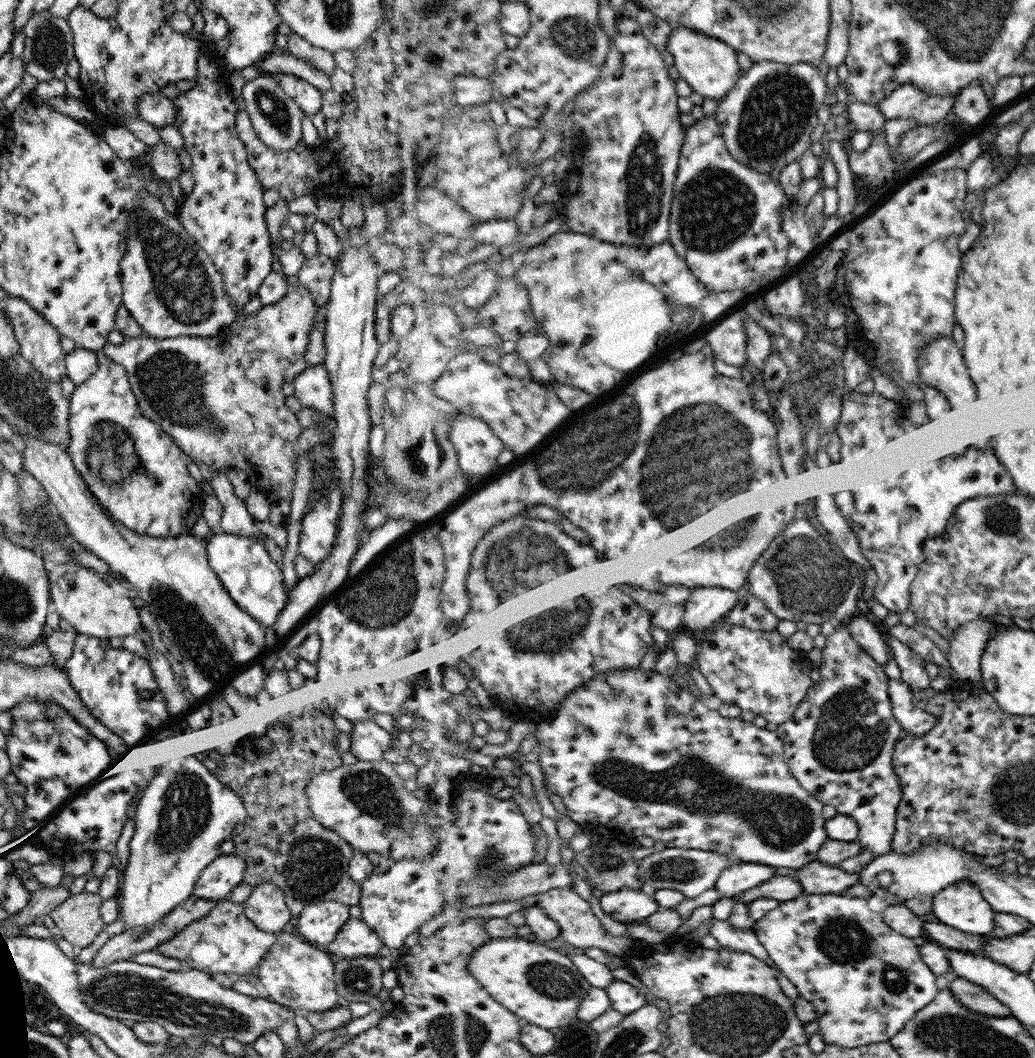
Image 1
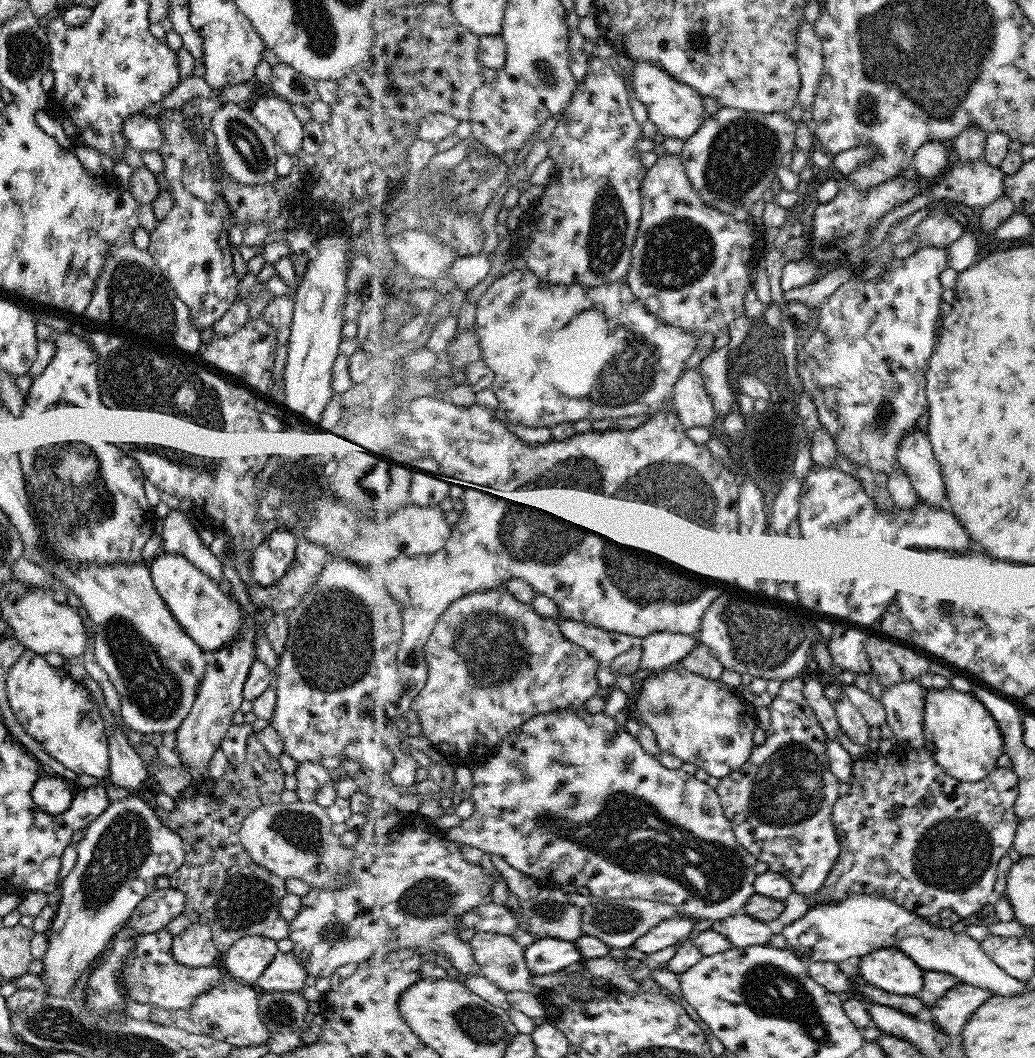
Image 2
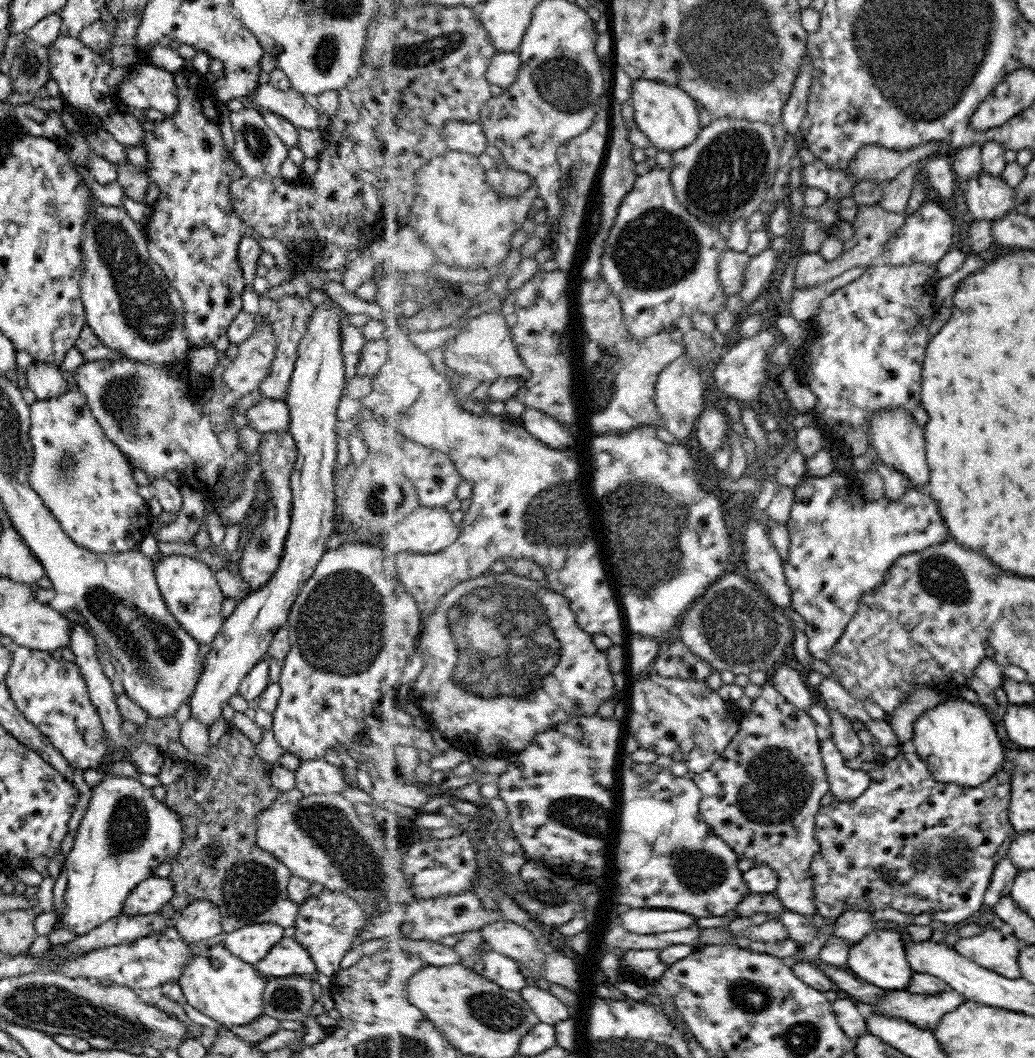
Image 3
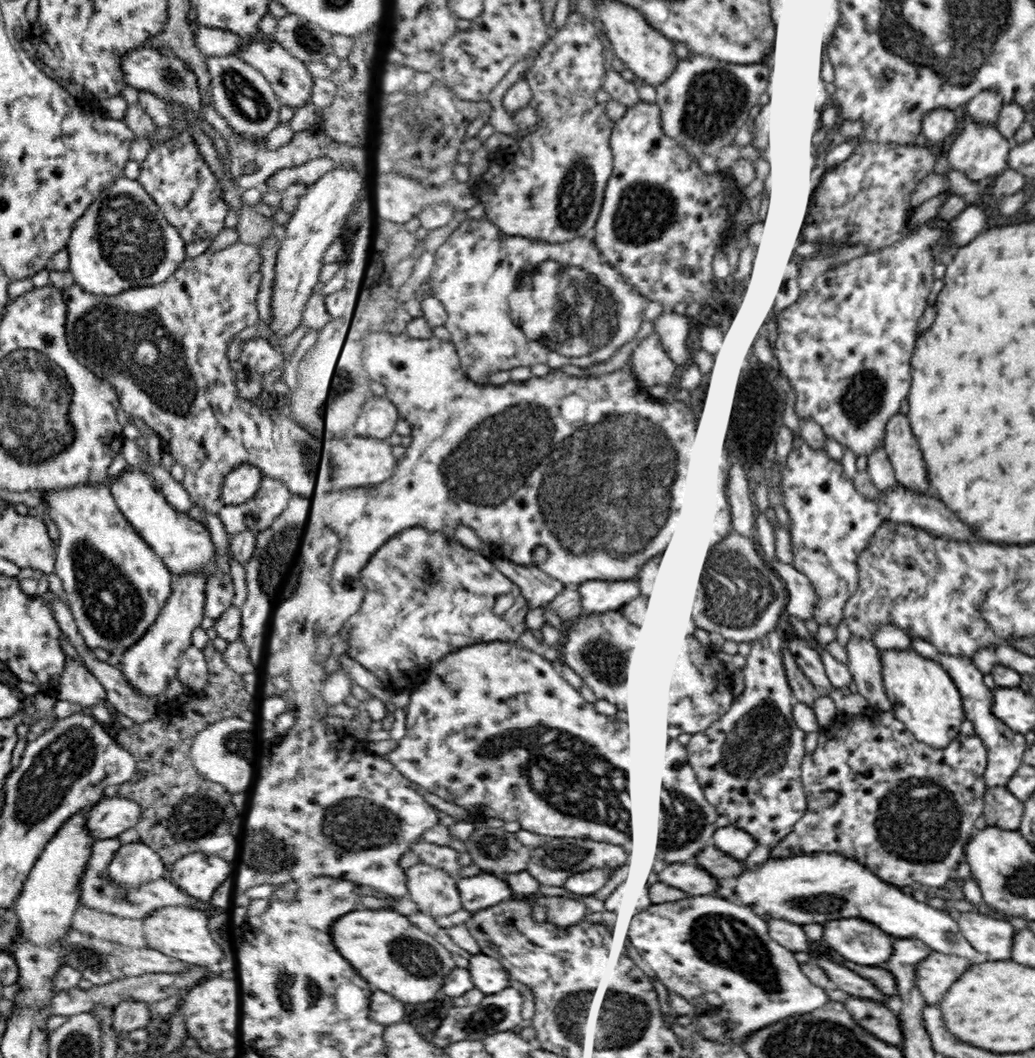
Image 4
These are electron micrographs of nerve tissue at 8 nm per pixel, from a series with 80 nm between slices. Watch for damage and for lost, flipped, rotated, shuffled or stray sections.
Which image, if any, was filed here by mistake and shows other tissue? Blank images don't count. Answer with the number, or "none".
none

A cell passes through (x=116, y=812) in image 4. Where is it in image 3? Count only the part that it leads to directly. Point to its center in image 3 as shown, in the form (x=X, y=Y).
(x=146, y=898)

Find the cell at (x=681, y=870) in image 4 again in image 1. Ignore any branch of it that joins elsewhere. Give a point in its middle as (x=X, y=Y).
(x=818, y=877)

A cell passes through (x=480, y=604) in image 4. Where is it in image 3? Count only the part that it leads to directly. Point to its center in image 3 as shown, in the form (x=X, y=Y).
(x=506, y=661)

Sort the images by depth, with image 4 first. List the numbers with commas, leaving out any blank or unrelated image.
4, 2, 1, 3

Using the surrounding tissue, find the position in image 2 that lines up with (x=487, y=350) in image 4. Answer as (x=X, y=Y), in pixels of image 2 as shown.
(x=531, y=407)

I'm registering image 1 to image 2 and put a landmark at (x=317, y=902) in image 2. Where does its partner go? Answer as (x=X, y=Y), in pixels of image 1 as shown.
(x=387, y=866)

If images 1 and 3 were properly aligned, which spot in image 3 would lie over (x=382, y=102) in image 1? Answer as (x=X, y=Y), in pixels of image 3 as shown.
(x=367, y=148)

